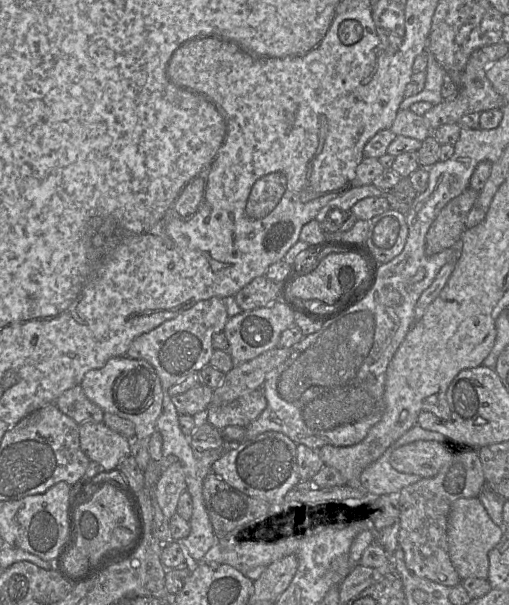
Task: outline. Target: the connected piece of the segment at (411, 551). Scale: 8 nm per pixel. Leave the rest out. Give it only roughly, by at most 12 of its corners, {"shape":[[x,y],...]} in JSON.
{"shape":[[478,449],[396,496],[398,544],[416,576],[454,587],[452,503],[486,484]]}

